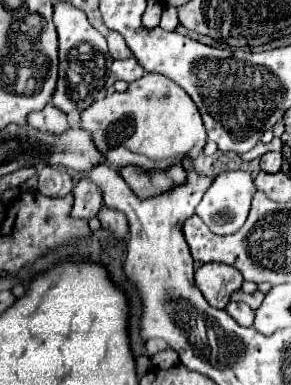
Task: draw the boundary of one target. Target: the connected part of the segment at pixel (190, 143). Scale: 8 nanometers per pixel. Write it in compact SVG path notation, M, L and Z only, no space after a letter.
M144 73L142 79L130 83L126 93L112 93L94 101L86 111L82 111L82 127L92 131L92 139L98 151L104 153L106 161L118 167L138 165L146 171L166 169L170 165L180 165L184 157L198 155L206 145L206 131L196 103L180 85L158 73Z

